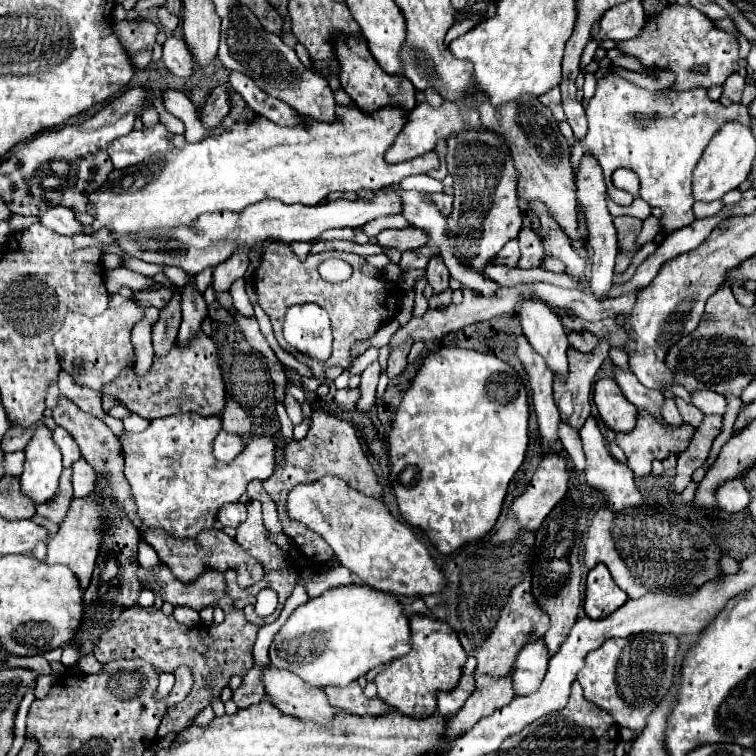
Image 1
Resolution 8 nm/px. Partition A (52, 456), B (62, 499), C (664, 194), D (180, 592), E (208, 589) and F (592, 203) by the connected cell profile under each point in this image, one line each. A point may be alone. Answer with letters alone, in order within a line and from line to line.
A
B
C
D E
F

